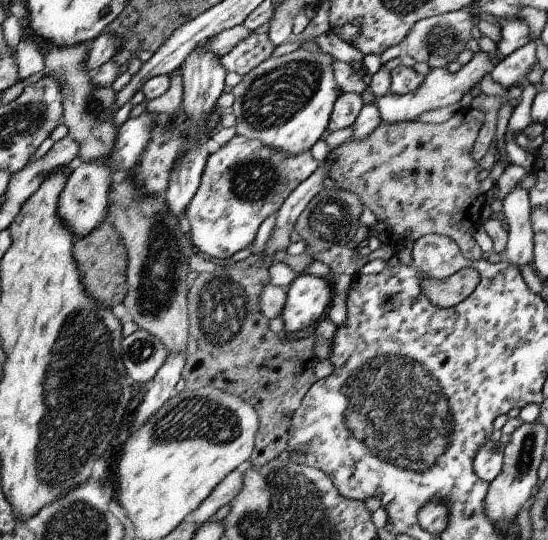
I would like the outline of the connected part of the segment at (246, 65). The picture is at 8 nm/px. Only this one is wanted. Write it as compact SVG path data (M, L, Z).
M254 32L243 39L232 51L220 58L227 72L235 71L238 75L246 75L260 63L272 55L275 45L266 34L257 35Z

